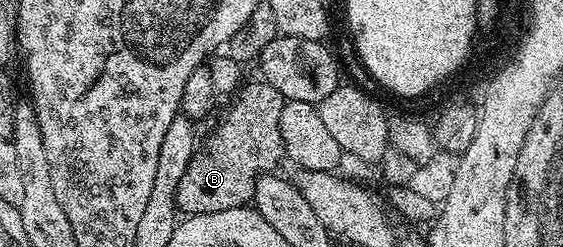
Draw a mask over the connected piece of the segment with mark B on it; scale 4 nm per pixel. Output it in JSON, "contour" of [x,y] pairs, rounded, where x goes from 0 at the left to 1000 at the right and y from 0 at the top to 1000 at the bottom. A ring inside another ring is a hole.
{"contour":[[[453,316],[440,340],[421,377],[423,409],[396,462],[380,538],[346,611],[330,700],[320,721],[313,769],[318,862],[346,874],[439,838],[451,802],[451,733],[485,700],[492,684],[487,676],[503,660],[508,611],[497,559],[497,445],[504,445],[508,409],[497,364],[476,348],[469,320]]]}

